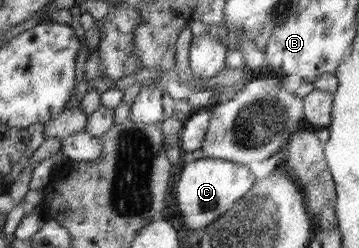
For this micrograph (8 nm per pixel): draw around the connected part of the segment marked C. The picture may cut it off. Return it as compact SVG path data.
M207 157L187 159L181 163L179 180L175 182L175 204L183 224L189 230L203 231L246 197L256 181L255 175L243 164Z

